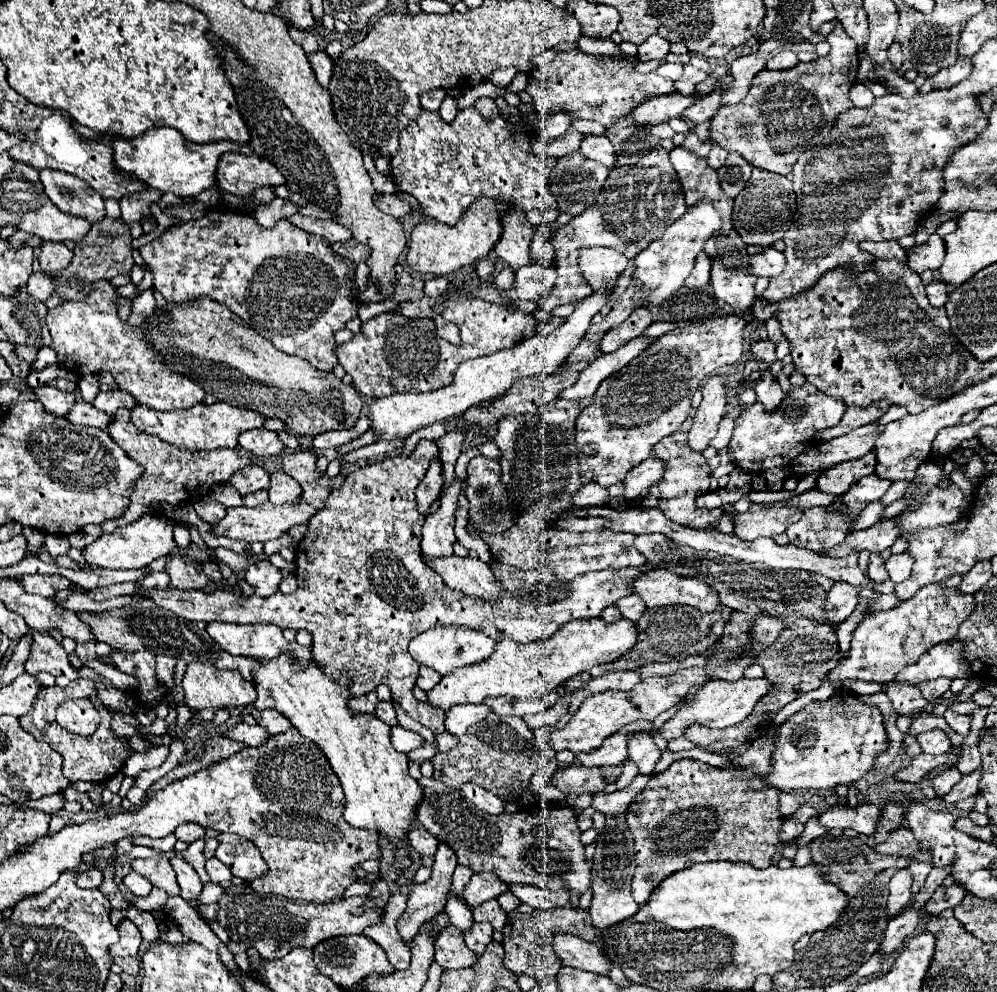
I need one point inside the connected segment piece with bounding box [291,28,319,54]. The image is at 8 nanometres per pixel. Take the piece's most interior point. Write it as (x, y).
(307, 40)

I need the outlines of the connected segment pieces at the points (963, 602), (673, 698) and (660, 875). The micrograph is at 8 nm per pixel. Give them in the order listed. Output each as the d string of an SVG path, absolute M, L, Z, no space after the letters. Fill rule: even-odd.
M937 582L923 586L913 598L901 602L899 606L879 612L873 616L865 616L863 622L853 632L851 654L831 670L831 682L845 680L867 680L887 684L909 664L927 652L931 646L947 642L953 638L961 626L961 622L975 610L975 602L971 594L963 594L959 588L941 588Z
M685 668L677 672L677 680L671 676L655 676L639 682L633 690L629 692L599 692L583 700L575 716L565 728L559 728L551 734L549 746L555 752L561 750L571 750L573 754L579 752L591 752L603 744L603 740L611 734L615 734L621 726L631 724L635 720L649 720L653 722L661 712L673 708L679 700L683 700L693 686L703 686L707 682L707 668Z
M679 760L673 762L665 772L653 776L647 786L633 798L629 812L627 812L627 824L635 838L635 876L633 876L633 898L639 906L647 902L655 886L671 876L677 870L683 870L687 866L693 866L697 862L747 862L755 868L767 868L771 866L773 854L777 844L781 844L779 828L781 828L781 812L779 812L779 788L773 788L765 782L769 792L755 792L751 786L745 786L739 792L737 776L729 776L727 770L709 766L705 762L697 760Z

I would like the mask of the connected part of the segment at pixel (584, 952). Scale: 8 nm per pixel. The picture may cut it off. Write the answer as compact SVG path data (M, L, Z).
M557 934L553 938L553 948L565 966L609 976L609 960L601 954L595 944L585 942L573 934Z

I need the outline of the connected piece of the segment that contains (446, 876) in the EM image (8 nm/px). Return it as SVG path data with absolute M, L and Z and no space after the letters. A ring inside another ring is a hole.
M439 844L435 864L431 868L431 878L423 884L415 884L413 892L409 894L407 910L401 914L401 920L397 920L397 930L405 944L411 944L419 928L435 914L439 914L443 910L443 904L447 904L447 894L451 888L451 876L455 866L455 852L449 846Z

